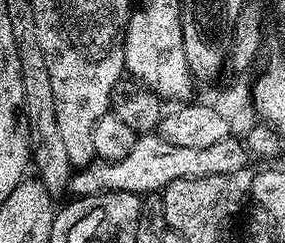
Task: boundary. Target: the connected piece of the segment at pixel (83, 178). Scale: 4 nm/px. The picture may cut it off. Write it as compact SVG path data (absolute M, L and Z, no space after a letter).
M142 133L135 148L131 148L131 152L127 152L127 156L121 160L108 162L97 158L88 166L80 167L69 181L69 190L78 198L103 192L131 192L138 196L153 196L164 191L175 180L239 172L246 169L249 162L251 155L240 137L230 136L207 148L183 148L179 144L171 144L160 133Z

